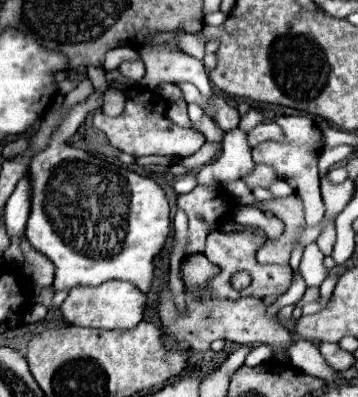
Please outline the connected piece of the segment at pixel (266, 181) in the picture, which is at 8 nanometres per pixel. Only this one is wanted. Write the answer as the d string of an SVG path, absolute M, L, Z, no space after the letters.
M258 164L256 168L254 168L254 172L252 174L248 174L248 176L244 176L244 180L246 180L246 184L252 188L252 186L262 186L262 188L268 188L270 186L270 182L272 180L276 180L278 176L276 176L276 172L270 168L270 166L266 166L266 164Z

